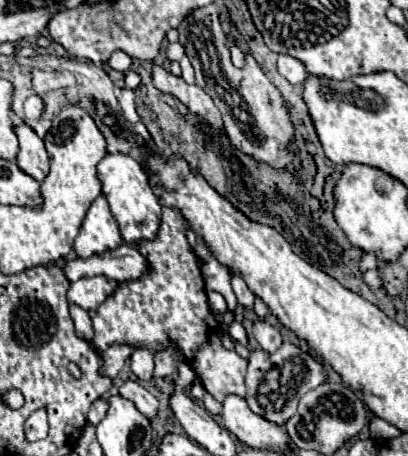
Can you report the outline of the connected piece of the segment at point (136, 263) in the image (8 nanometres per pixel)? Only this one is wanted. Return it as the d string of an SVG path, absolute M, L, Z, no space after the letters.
M124 242L114 250L106 250L106 254L68 260L62 270L70 282L100 274L116 282L126 282L130 278L140 278L146 272L146 258L142 258L134 246Z

